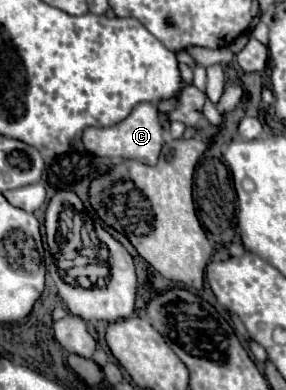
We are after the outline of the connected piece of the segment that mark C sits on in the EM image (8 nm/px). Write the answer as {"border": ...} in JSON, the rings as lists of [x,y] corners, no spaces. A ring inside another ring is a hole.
{"border":[[[154,103],[138,105],[138,109],[134,109],[134,113],[130,113],[130,117],[126,117],[126,121],[120,121],[118,125],[102,127],[102,129],[96,129],[96,127],[84,129],[82,143],[90,153],[100,157],[136,159],[146,165],[156,165],[160,151],[164,147],[164,127],[160,121],[160,111]]]}

